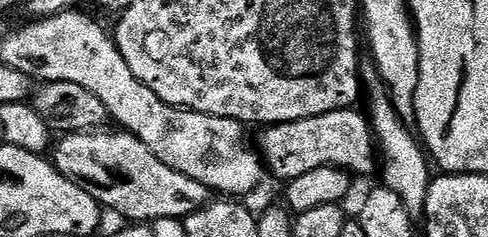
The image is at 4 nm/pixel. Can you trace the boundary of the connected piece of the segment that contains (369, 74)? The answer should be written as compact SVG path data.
M368 62L362 65L361 84L365 89L365 96L371 99L369 119L371 131L375 133L378 151L381 153L382 183L389 190L393 190L393 194L397 194L401 202L405 202L405 210L408 214L413 218L422 217L423 207L427 205L427 195L433 179L428 153L420 137L413 131L412 125L395 108L391 93L374 63Z

